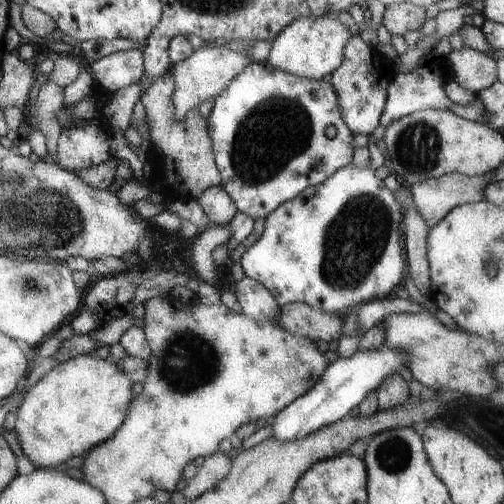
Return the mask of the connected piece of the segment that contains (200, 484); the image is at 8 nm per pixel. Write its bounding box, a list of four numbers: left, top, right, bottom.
[179,450,231,500]

